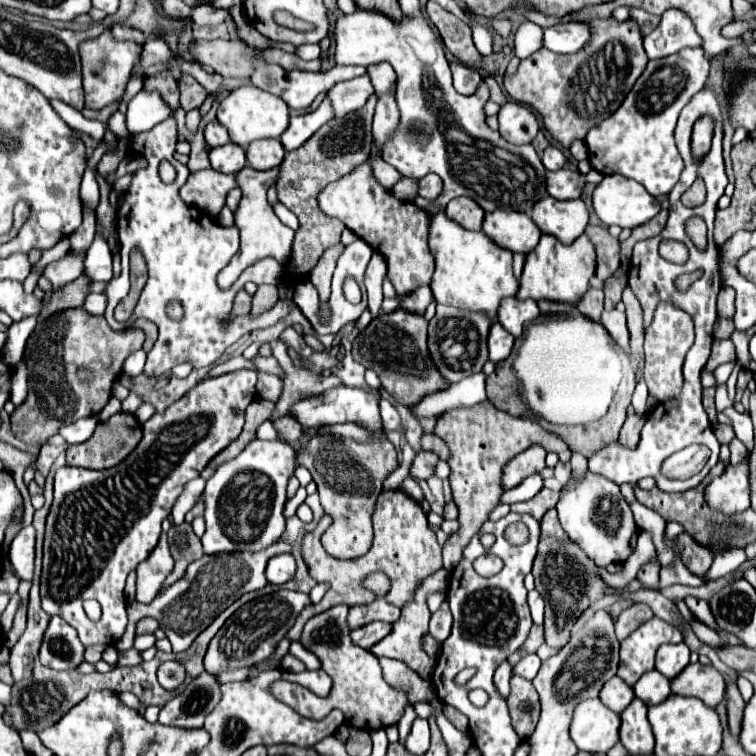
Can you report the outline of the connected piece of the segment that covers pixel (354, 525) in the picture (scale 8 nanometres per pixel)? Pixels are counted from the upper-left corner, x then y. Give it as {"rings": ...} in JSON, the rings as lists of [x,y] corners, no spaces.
{"rings":[[[372,431],[368,443],[358,443],[350,437],[336,437],[336,435],[314,435],[304,445],[304,449],[298,455],[298,465],[304,465],[314,483],[318,485],[318,495],[322,501],[324,511],[334,519],[334,525],[329,527],[322,535],[324,549],[338,559],[352,559],[364,555],[372,545],[372,523],[370,517],[374,513],[374,505],[378,495],[382,493],[382,481],[398,467],[396,461],[396,449],[394,445],[384,437],[382,431]]]}

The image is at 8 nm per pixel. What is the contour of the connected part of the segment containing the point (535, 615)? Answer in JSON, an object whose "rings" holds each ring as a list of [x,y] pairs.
{"rings":[[[538,591],[528,593],[528,607],[530,607],[530,613],[532,613],[532,621],[540,625],[544,621],[544,599],[540,597]]]}

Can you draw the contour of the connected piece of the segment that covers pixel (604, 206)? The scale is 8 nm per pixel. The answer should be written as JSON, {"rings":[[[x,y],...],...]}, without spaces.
{"rings":[[[612,173],[612,175],[606,175],[600,185],[594,189],[594,195],[592,195],[592,207],[598,215],[598,219],[604,223],[604,225],[618,225],[618,227],[628,227],[628,229],[634,229],[638,225],[644,225],[646,221],[650,221],[658,211],[660,211],[660,201],[650,195],[644,185],[640,185],[638,181],[634,179],[628,179],[620,173]]]}

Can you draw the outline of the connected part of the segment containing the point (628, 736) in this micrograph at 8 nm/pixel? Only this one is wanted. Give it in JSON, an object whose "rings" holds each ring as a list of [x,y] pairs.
{"rings":[[[634,699],[620,715],[620,741],[630,755],[650,755],[654,751],[654,735],[646,719],[646,711],[648,707],[640,699]]]}

